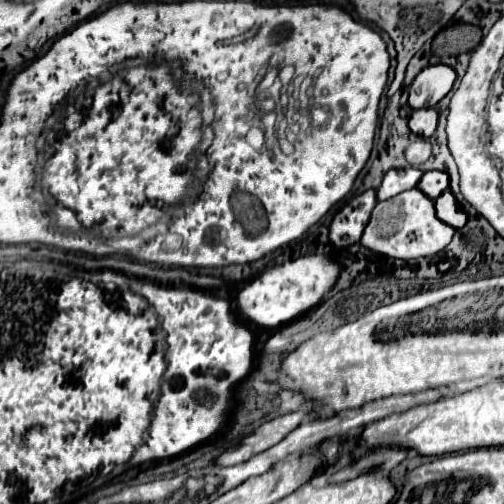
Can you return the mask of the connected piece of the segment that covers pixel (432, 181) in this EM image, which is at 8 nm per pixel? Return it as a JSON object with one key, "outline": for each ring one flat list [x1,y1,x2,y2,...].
{"outline":[[438,170,426,172,422,176,422,180,418,182,418,186,420,186,420,190,424,190,424,194,428,194,428,198,434,200,448,188,448,174,438,172]]}

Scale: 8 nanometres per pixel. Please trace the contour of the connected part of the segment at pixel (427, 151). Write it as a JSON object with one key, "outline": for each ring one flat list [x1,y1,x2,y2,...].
{"outline":[[416,138,408,148,406,148,406,160,410,162,410,166,420,166,424,164,432,154,432,146,428,140,424,138]]}

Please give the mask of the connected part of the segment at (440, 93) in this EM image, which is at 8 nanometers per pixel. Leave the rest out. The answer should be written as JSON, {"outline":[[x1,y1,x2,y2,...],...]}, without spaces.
{"outline":[[434,64,424,68,410,86,410,106,434,108,452,90,454,80,456,72,446,64]]}

